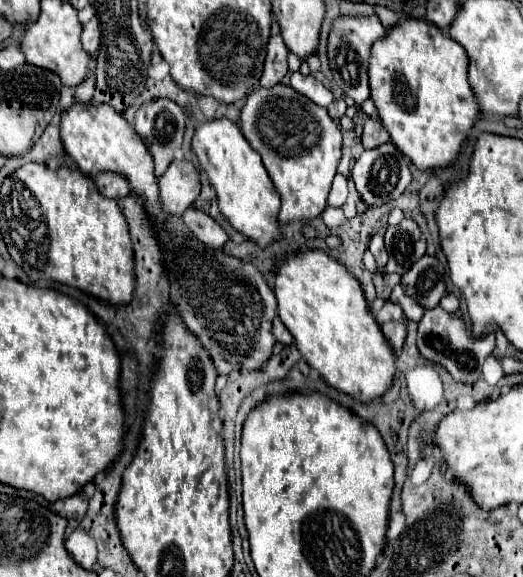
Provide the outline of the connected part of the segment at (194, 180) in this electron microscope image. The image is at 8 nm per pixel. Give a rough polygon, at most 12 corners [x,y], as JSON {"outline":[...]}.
{"outline":[[173,161],[159,179],[161,205],[181,217],[201,191],[199,171]]}

